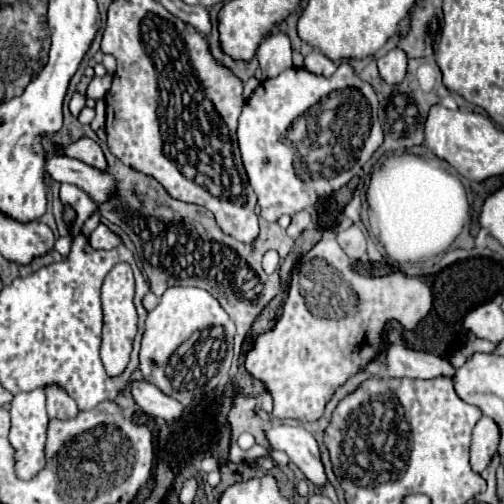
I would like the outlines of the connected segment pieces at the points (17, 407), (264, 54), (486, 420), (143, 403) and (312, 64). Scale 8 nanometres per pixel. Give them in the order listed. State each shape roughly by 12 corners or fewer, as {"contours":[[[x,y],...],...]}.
{"contours":[[[44,389],[14,395],[10,443],[18,479],[44,469]],[[284,33],[270,35],[256,53],[266,79],[292,67]],[[482,417],[472,433],[472,469],[498,451],[500,427]],[[132,381],[134,403],[148,415],[174,421],[182,403],[156,385]],[[320,51],[304,57],[304,69],[314,75],[332,75],[336,63]]]}

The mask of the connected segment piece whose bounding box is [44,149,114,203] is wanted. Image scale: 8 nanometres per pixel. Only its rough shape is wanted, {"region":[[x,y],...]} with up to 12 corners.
{"region":[[44,151],[46,173],[84,189],[96,203],[114,191],[114,177]]}

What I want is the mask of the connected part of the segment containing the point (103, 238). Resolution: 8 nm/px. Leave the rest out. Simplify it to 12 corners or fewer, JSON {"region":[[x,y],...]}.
{"region":[[98,225],[88,241],[94,249],[112,249],[120,239]]}

